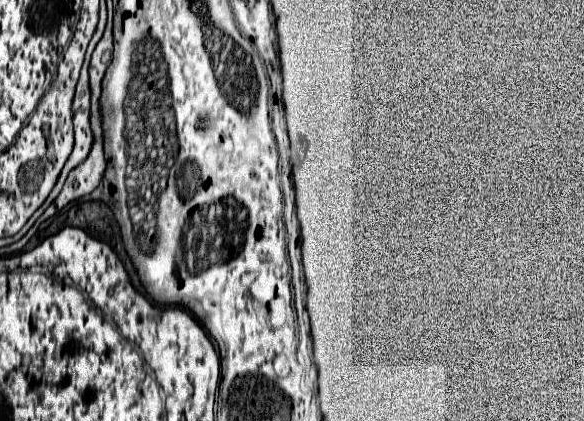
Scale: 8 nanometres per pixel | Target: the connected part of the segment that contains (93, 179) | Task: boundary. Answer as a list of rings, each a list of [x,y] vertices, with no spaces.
[[[93,146],[87,160],[83,160],[77,168],[73,168],[73,172],[69,172],[61,194],[53,202],[55,208],[63,208],[71,200],[77,200],[85,194],[91,194],[99,186],[103,172],[105,172],[103,146]]]

